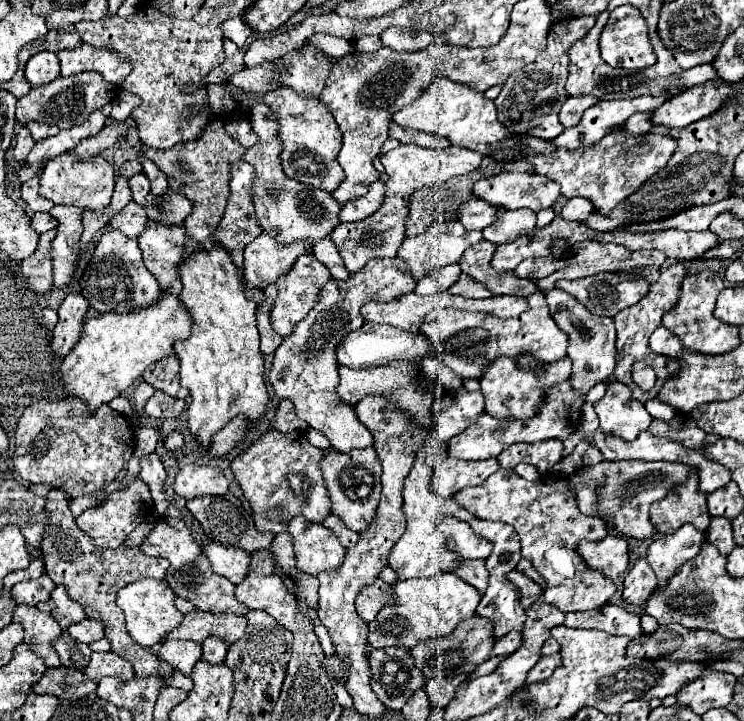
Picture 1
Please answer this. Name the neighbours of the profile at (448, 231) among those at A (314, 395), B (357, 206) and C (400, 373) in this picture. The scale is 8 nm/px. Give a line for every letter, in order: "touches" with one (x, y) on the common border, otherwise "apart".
A: touches (408, 266)
B: apart
C: apart

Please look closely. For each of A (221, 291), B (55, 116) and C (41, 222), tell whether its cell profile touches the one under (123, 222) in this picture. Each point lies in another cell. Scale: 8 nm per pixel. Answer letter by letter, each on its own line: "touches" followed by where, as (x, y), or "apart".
A: apart
B: apart
C: apart

